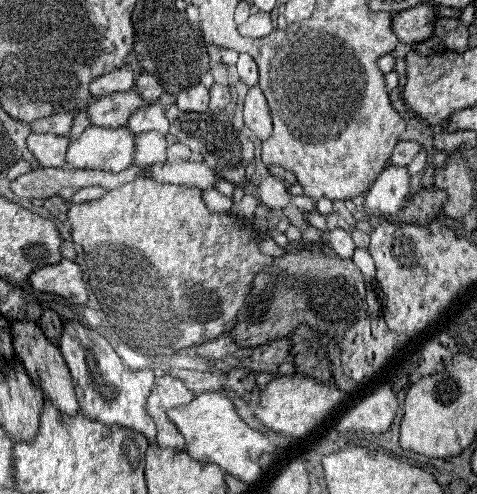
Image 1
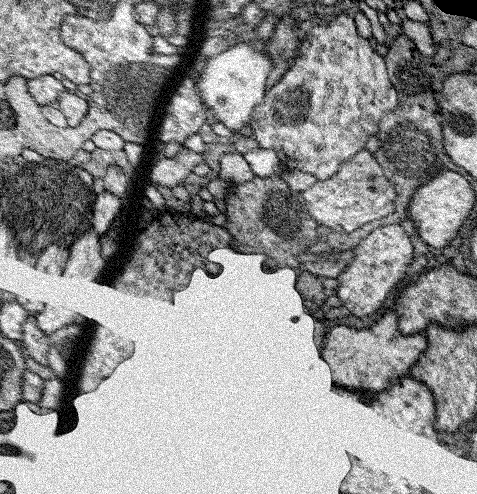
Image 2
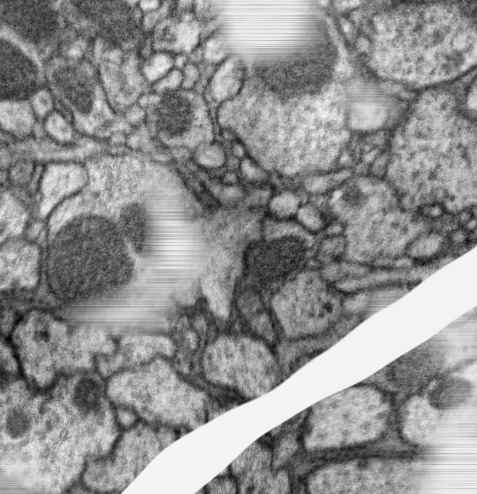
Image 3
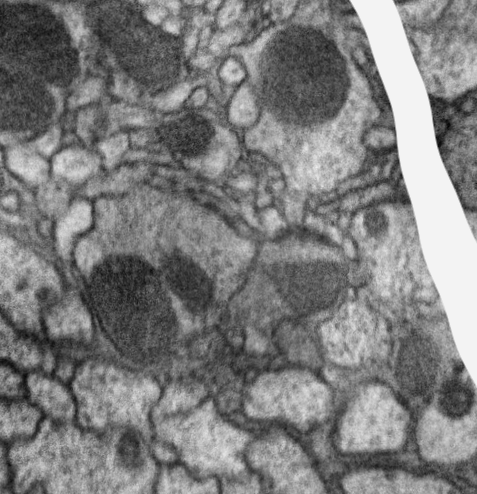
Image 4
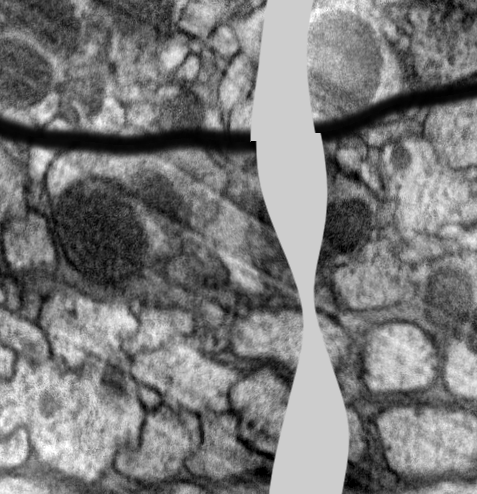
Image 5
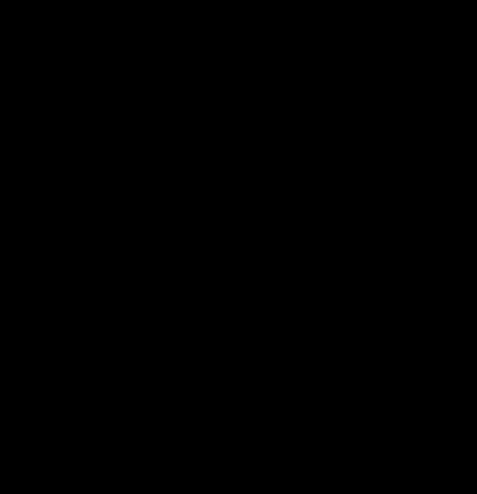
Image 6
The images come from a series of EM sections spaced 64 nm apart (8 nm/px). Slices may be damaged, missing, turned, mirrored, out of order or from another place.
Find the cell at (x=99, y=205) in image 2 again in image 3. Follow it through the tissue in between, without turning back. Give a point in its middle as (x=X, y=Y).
(x=157, y=67)

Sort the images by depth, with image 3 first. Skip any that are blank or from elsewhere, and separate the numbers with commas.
3, 5, 4, 1, 2

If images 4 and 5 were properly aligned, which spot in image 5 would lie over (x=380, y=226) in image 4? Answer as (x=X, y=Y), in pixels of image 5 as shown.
(x=405, y=165)

